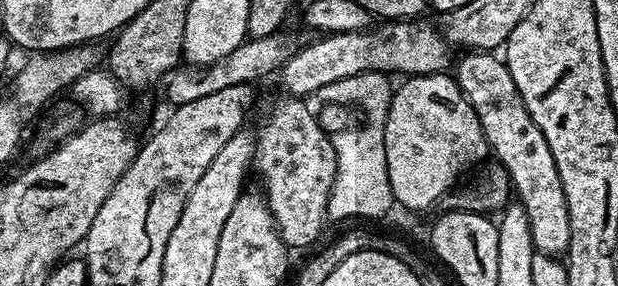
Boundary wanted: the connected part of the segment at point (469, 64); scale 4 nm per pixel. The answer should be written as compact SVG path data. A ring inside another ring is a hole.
M470 51L459 57L462 58L456 61L458 86L472 111L476 111L476 119L480 119L489 152L498 156L497 164L510 177L517 202L528 215L535 250L549 257L565 254L572 239L568 199L564 199L564 183L560 183L556 159L552 159L544 131L532 123L532 115L528 115L528 107L524 107L524 99L520 99L520 91L516 91L516 83L512 83L512 75L501 56L490 51Z

